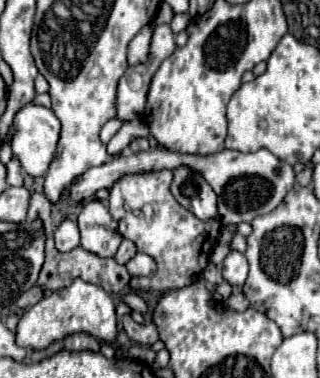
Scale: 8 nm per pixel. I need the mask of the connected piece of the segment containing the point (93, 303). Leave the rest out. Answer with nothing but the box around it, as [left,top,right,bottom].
[17,279,117,349]

